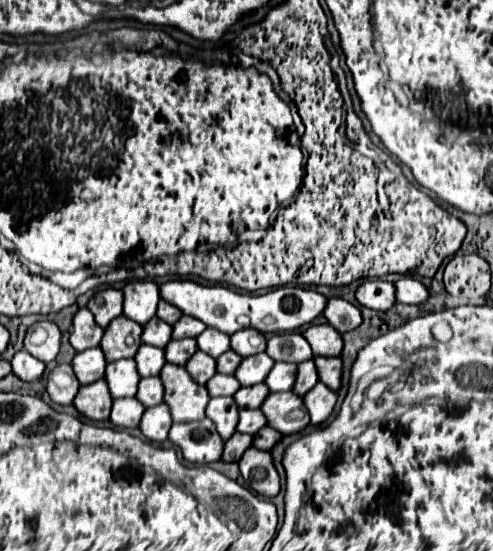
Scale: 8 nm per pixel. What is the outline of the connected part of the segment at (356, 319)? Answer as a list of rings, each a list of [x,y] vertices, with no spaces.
[[[328,298],[328,304],[322,312],[328,320],[328,324],[332,324],[338,332],[348,332],[360,326],[362,322],[362,314],[358,310],[358,306],[342,300],[342,298]]]

